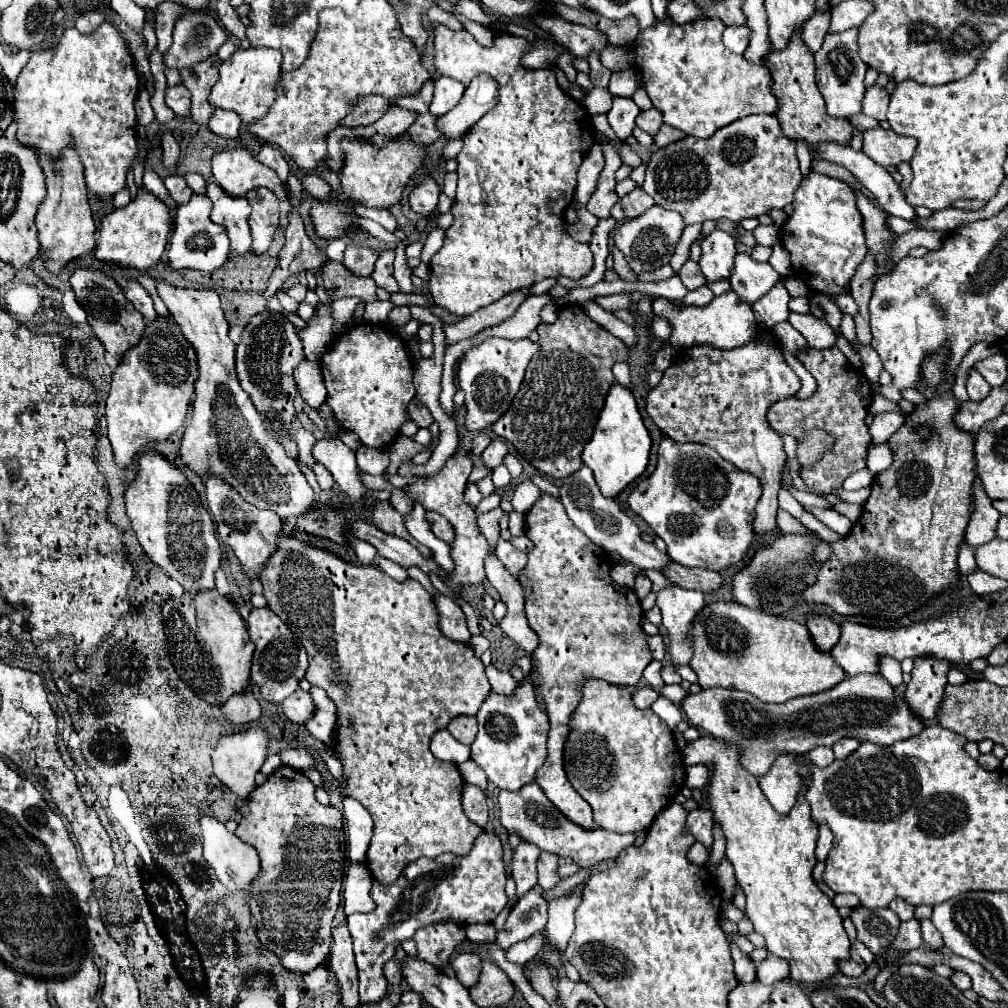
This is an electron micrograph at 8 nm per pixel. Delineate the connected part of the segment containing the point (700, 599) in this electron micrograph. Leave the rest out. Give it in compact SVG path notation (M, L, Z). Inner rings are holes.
M674 585L656 593L656 607L662 613L662 625L670 635L670 657L676 665L686 665L692 657L692 643L688 631L692 619L704 607L704 593L688 591Z

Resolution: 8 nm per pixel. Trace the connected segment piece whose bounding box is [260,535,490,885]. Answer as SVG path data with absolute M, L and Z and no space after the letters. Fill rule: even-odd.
M282 535L280 537L280 545L276 549L276 553L272 555L272 561L268 561L268 565L264 567L264 575L262 575L262 587L264 587L264 597L268 601L268 607L288 625L288 629L292 629L292 633L296 633L308 653L308 671L306 671L306 679L310 685L322 687L328 697L336 703L336 715L338 715L338 727L336 727L336 753L338 759L344 765L344 783L338 785L340 787L340 797L342 801L346 797L352 797L356 801L360 801L372 815L374 819L374 835L370 841L370 849L368 849L368 867L370 873L374 875L376 881L380 881L382 885L390 885L392 881L396 881L400 877L400 873L404 871L404 867L420 857L428 857L434 859L438 855L444 853L456 853L458 857L464 857L470 853L476 837L482 833L482 827L474 825L462 811L462 777L460 771L454 763L448 761L438 761L432 751L430 751L430 739L438 729L448 727L448 723L458 717L458 715L476 715L482 701L486 699L486 695L490 693L490 685L488 679L484 675L484 665L480 659L474 657L474 651L468 643L456 643L452 639L448 639L440 627L438 627L438 611L434 607L432 597L428 595L428 591L414 579L406 581L406 583L398 583L392 577L388 577L384 571L374 569L374 567L356 567L346 563L344 559L316 549L300 539L292 539L290 535Z

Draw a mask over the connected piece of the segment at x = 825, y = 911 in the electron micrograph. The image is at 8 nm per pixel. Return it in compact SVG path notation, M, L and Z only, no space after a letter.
M712 735L686 745L682 755L686 765L708 763L712 767L706 803L714 813L714 821L724 831L726 857L746 895L746 915L754 923L756 933L766 939L766 949L772 955L790 963L790 977L794 981L810 989L824 987L826 977L836 971L836 961L848 957L850 941L838 909L812 879L818 827L810 817L808 801L798 797L790 813L780 815L764 797L758 777L750 775L740 763L742 749Z

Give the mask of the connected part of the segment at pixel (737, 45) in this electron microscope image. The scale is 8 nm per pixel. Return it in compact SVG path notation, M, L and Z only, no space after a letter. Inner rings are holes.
M744 25L740 27L726 27L724 35L722 35L722 43L734 51L734 53L744 53L744 49L748 47L748 29L744 29Z

